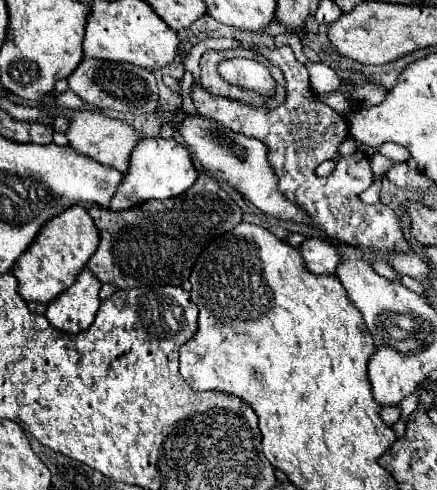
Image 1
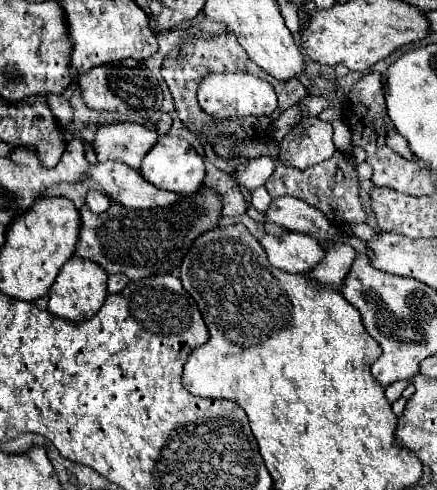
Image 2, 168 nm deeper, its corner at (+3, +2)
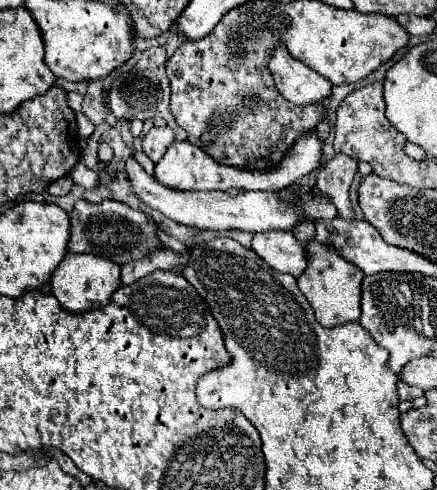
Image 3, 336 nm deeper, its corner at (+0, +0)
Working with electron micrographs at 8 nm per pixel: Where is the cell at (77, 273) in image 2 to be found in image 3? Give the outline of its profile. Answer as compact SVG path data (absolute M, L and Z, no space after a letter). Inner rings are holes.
M68 252L56 272L50 278L52 294L60 302L62 308L82 314L100 306L106 306L112 298L112 294L120 288L120 266L106 258L98 258L92 254L72 254Z

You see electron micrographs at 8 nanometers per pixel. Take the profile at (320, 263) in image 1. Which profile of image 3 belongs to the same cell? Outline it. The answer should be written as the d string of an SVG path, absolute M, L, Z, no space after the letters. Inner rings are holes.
M268 230L254 234L252 250L274 270L292 274L294 278L300 278L300 274L306 270L304 246L292 232Z

